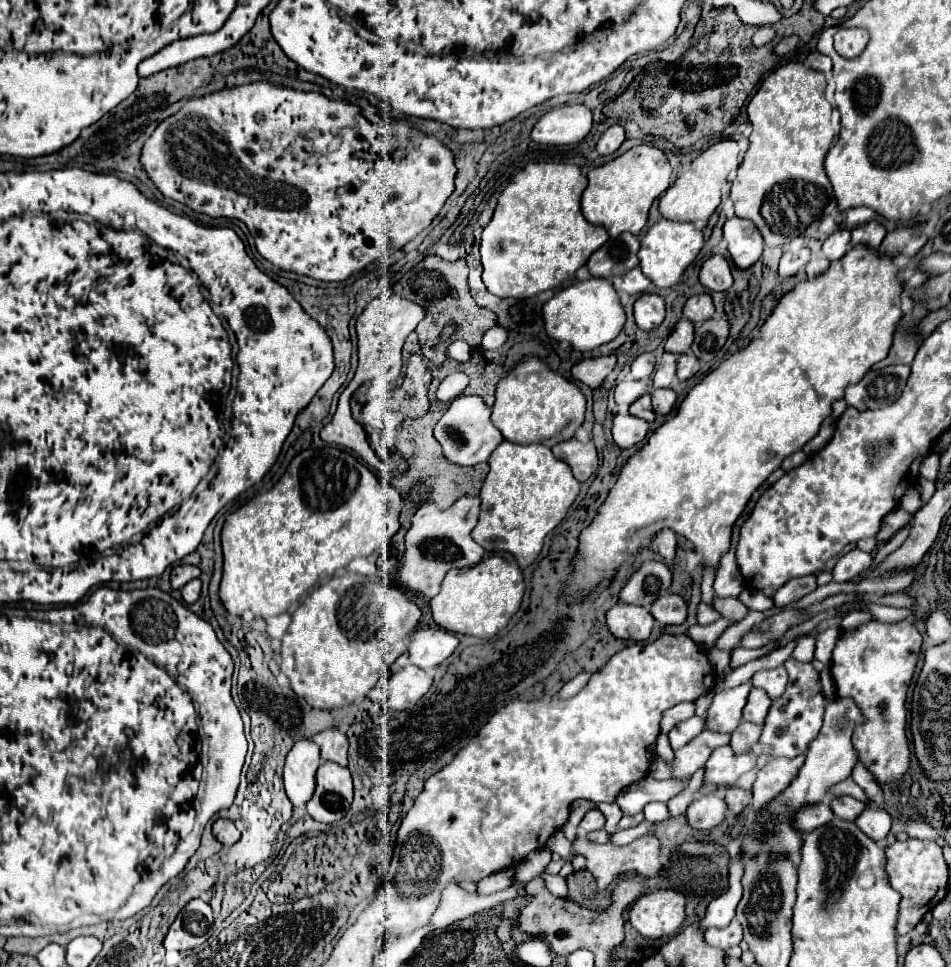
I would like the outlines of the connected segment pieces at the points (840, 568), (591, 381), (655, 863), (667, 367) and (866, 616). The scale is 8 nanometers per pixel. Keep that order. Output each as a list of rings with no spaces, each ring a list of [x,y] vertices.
[[[852,549],[850,553],[842,555],[836,563],[836,567],[832,569],[832,577],[836,583],[844,583],[844,581],[852,581],[858,573],[862,573],[864,569],[868,569],[872,563],[872,555],[860,549]]]
[[[602,355],[594,359],[584,359],[572,367],[574,379],[582,381],[584,385],[596,389],[604,381],[604,377],[614,369],[616,357],[614,355]]]
[[[644,835],[644,837],[640,837],[640,839],[636,839],[636,841],[628,843],[628,845],[624,845],[624,847],[616,847],[616,845],[612,845],[612,843],[596,845],[596,843],[586,841],[584,837],[576,837],[576,841],[572,843],[572,847],[574,847],[576,853],[580,853],[580,855],[586,857],[586,869],[596,877],[598,889],[610,887],[610,883],[612,883],[618,875],[622,875],[622,873],[626,873],[626,871],[636,871],[638,875],[642,875],[642,877],[646,877],[646,879],[648,879],[648,877],[656,877],[658,871],[660,871],[660,861],[658,861],[660,843],[658,843],[658,839],[656,839],[654,835]]]
[[[664,353],[660,357],[660,361],[656,363],[654,369],[654,377],[652,377],[652,389],[668,389],[674,381],[676,375],[676,355],[672,353]]]
[[[850,611],[848,615],[844,615],[842,623],[840,623],[840,629],[842,631],[850,631],[854,627],[860,627],[864,621],[870,621],[870,613],[868,611]]]

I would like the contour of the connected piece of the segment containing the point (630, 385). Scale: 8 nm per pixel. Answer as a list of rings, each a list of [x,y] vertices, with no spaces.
[[[626,379],[622,383],[616,385],[616,391],[614,391],[614,397],[616,397],[616,403],[618,403],[618,409],[620,413],[628,411],[628,407],[646,393],[646,387],[648,387],[648,379],[640,379],[640,381],[634,381],[634,379]]]

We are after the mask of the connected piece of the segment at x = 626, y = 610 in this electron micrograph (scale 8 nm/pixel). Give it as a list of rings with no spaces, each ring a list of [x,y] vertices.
[[[616,603],[612,609],[608,609],[606,623],[614,637],[630,641],[648,639],[654,627],[654,619],[650,617],[650,611],[646,607],[626,603]]]

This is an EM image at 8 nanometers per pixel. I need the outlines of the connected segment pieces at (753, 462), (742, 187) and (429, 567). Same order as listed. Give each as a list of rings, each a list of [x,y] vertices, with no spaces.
[[[856,245],[852,247],[842,259],[830,263],[828,271],[818,275],[816,279],[812,281],[804,281],[804,283],[798,283],[792,291],[788,291],[780,303],[776,305],[776,309],[772,311],[772,315],[764,321],[764,325],[760,327],[758,331],[758,337],[752,339],[752,343],[742,349],[740,353],[734,353],[730,359],[722,361],[718,369],[714,369],[712,373],[706,375],[706,379],[702,383],[698,383],[696,387],[690,389],[690,393],[686,395],[686,399],[682,401],[682,405],[678,407],[678,413],[674,417],[670,417],[664,425],[660,425],[652,435],[650,439],[646,441],[646,445],[634,453],[628,463],[624,465],[620,477],[618,477],[618,483],[612,487],[608,499],[602,503],[602,507],[598,509],[594,521],[590,523],[590,527],[586,527],[580,535],[580,547],[578,547],[578,559],[574,559],[574,581],[570,585],[570,589],[566,589],[568,595],[576,597],[578,593],[588,593],[594,589],[596,583],[600,583],[604,577],[610,577],[614,575],[622,563],[632,555],[632,553],[638,553],[640,547],[642,547],[642,541],[640,539],[650,539],[654,537],[654,533],[658,529],[674,529],[678,535],[686,537],[688,541],[692,541],[696,553],[702,557],[702,567],[710,567],[710,569],[718,569],[720,565],[720,559],[722,555],[726,555],[726,551],[730,549],[730,541],[732,541],[732,527],[734,523],[738,521],[738,517],[742,515],[746,503],[750,501],[752,493],[770,477],[772,471],[776,471],[782,461],[800,451],[808,441],[812,441],[818,431],[820,431],[820,423],[830,415],[830,405],[832,401],[836,399],[842,399],[844,397],[844,389],[850,385],[850,383],[858,383],[866,373],[868,369],[882,361],[886,357],[886,353],[890,351],[892,347],[892,339],[894,339],[894,333],[896,333],[896,327],[902,319],[902,309],[900,309],[900,295],[904,291],[904,285],[902,281],[898,279],[898,265],[892,261],[892,257],[880,253],[878,249],[872,249],[872,247],[866,247],[866,245]]]
[[[814,51],[804,65],[790,61],[772,71],[748,103],[748,119],[754,129],[730,193],[736,215],[752,221],[768,247],[790,243],[808,225],[836,209],[836,197],[824,171],[824,157],[834,131],[830,125],[832,105],[826,99],[822,71],[830,71],[832,61]]]
[[[462,497],[448,509],[438,509],[434,503],[424,503],[412,517],[412,525],[404,537],[404,565],[400,569],[400,581],[432,599],[440,593],[440,583],[450,569],[472,567],[484,557],[484,549],[470,537],[480,513],[478,497]]]

